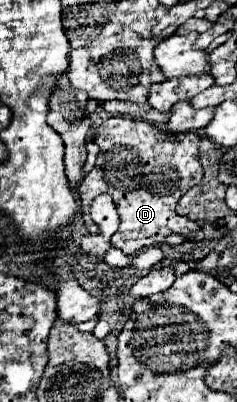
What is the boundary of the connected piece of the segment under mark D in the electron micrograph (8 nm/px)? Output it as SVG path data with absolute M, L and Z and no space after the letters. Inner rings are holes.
M111 117L95 129L93 141L101 147L101 151L95 169L81 181L81 211L83 215L89 215L91 201L101 193L109 193L113 197L121 219L119 231L111 237L113 247L133 255L139 249L161 245L163 237L171 233L181 233L189 241L203 239L197 223L175 213L177 201L203 179L197 133L167 133L145 121Z

